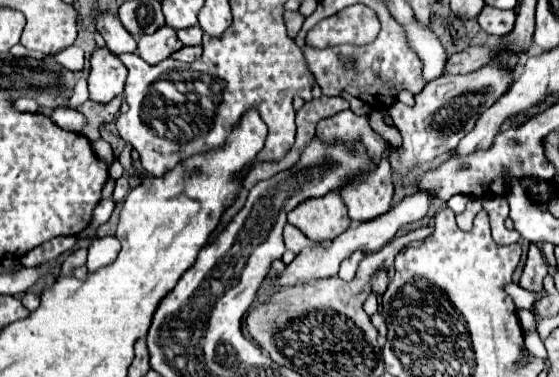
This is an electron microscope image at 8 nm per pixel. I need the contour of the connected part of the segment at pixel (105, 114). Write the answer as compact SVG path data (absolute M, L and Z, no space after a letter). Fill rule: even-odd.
M115 96L111 102L107 104L97 104L93 100L87 100L85 104L79 106L79 110L85 114L87 118L87 126L83 130L83 134L95 142L99 140L99 126L105 124L105 122L113 122L115 116L119 114L119 108L121 108L121 102L123 102L123 96Z

